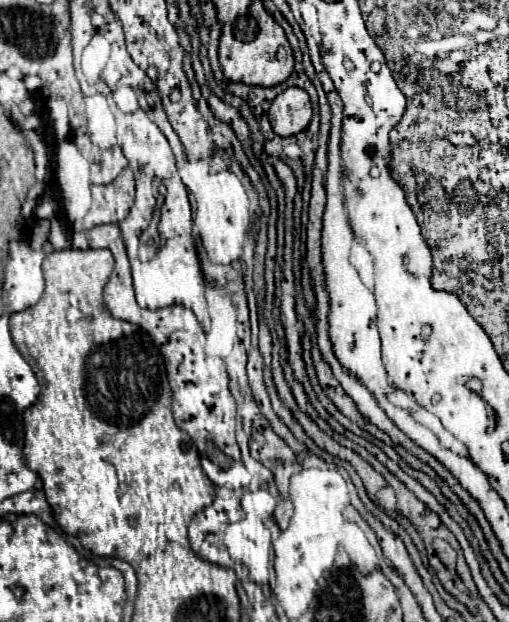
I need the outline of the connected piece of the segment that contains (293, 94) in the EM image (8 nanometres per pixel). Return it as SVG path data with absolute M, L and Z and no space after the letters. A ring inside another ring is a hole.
M288 88L276 96L268 116L276 134L292 136L310 124L312 112L308 94L302 88Z

